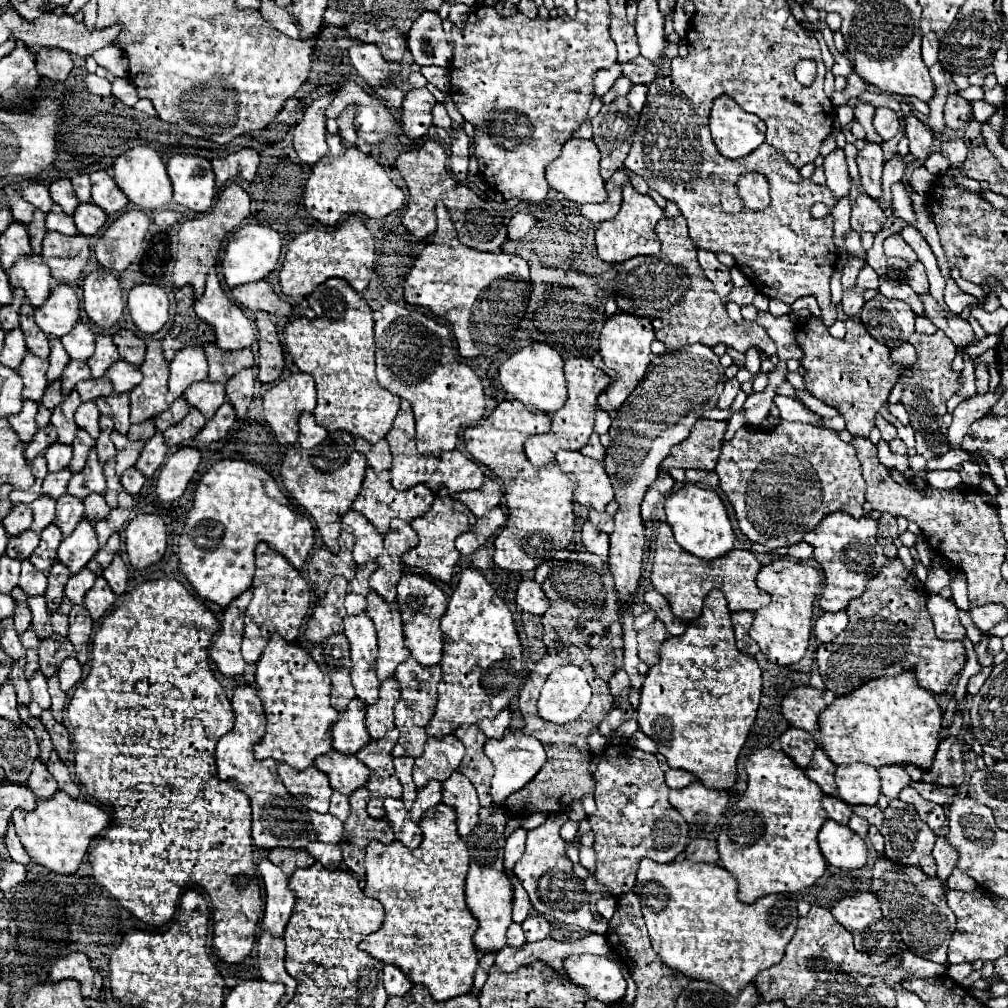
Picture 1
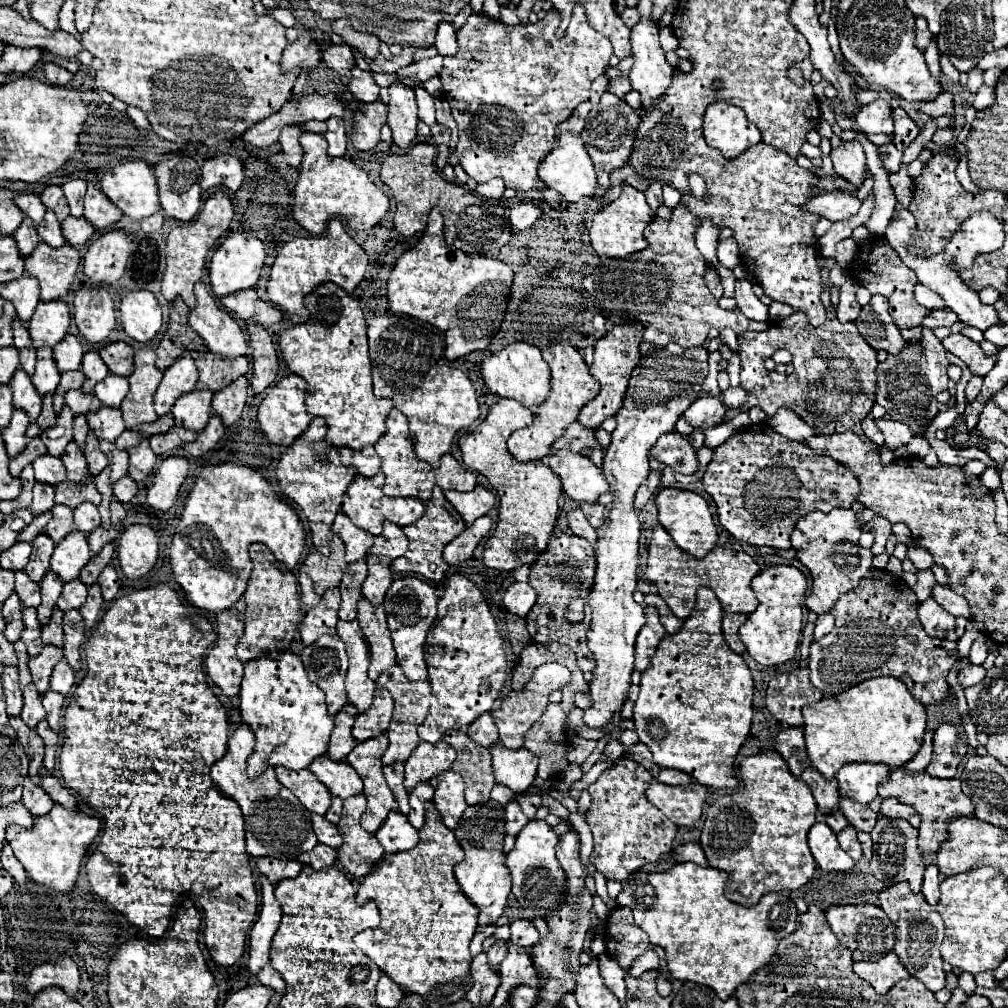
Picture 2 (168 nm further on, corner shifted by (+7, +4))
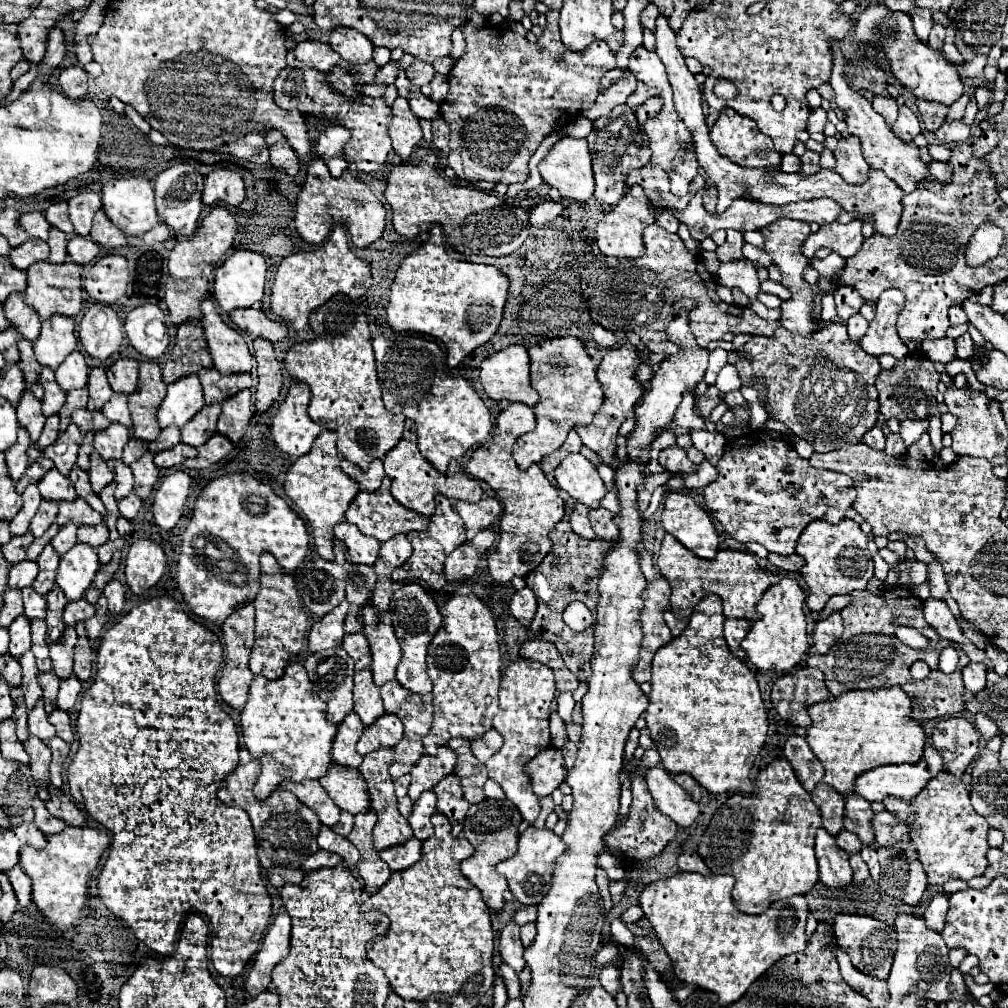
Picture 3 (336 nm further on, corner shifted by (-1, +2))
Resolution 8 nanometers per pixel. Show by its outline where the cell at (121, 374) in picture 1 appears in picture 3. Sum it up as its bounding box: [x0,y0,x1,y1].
[103,393,131,429]

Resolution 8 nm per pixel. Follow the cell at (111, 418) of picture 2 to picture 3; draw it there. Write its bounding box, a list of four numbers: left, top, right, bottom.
[93,423,129,459]

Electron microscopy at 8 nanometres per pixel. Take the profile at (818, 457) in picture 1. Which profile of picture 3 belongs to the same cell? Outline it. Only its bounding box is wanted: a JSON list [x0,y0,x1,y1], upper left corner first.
[703,429,857,555]

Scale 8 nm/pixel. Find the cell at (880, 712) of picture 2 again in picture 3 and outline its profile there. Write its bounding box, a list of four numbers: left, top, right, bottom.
[807,685,925,793]

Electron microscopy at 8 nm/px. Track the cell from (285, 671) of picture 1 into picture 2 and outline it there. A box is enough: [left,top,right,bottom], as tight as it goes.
[239,653,333,777]

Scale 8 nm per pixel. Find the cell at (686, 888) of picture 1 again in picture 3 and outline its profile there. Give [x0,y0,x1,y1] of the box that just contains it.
[639,873,807,1007]

